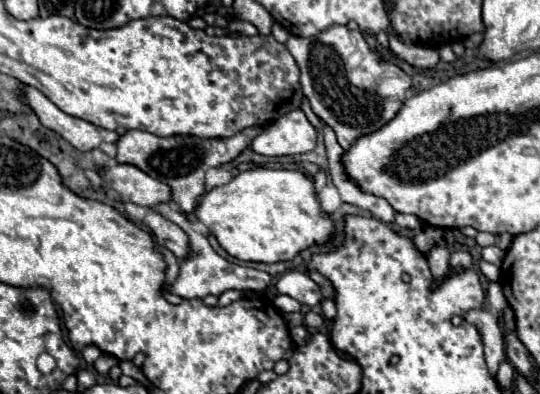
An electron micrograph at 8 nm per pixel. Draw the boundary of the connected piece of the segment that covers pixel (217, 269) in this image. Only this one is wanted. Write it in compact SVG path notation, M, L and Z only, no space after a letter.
M158 205L158 211L162 215L166 215L170 221L174 221L176 225L180 225L188 237L192 239L192 243L196 243L196 251L200 251L200 255L196 255L196 259L184 259L184 263L180 263L180 275L176 279L176 283L172 285L172 293L180 295L182 299L194 299L194 297L206 297L206 295L220 295L228 289L238 289L238 291L266 291L270 285L270 275L266 271L258 271L254 267L246 267L246 265L236 265L226 261L224 257L220 257L218 253L214 253L214 249L210 247L210 243L206 241L204 235L196 233L192 229L192 223L182 217L178 211L172 211L168 205Z

